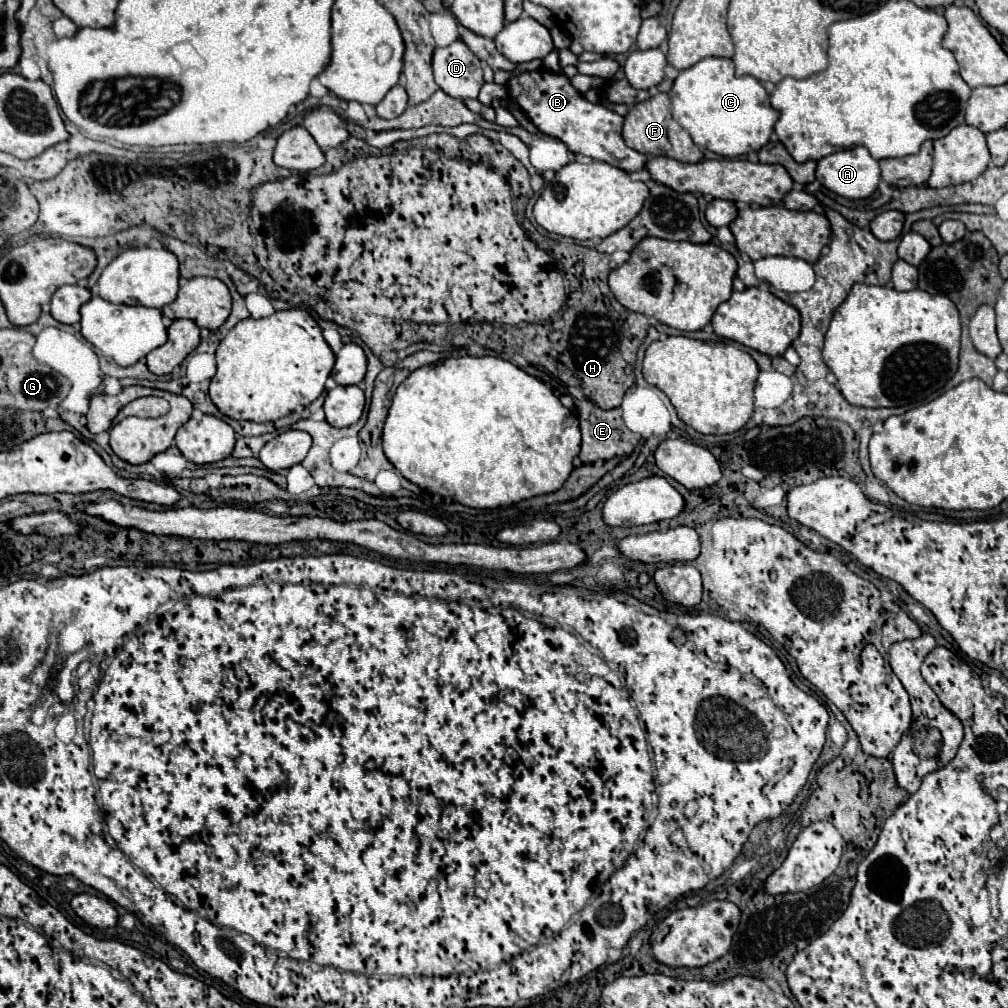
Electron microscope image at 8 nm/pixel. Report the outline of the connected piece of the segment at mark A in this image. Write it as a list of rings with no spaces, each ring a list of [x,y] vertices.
[[[852,147],[820,159],[816,179],[840,197],[866,199],[880,183],[880,167],[866,147]]]

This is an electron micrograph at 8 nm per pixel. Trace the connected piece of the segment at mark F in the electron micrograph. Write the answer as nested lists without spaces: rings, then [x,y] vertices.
[[[658,93],[656,97],[650,97],[642,103],[636,103],[628,115],[624,117],[624,129],[622,129],[622,137],[626,141],[628,147],[636,149],[638,153],[656,157],[672,157],[676,161],[684,161],[684,163],[698,163],[702,161],[702,149],[698,145],[694,145],[694,141],[690,139],[688,131],[682,129],[674,119],[672,119],[672,103],[670,97],[666,93]]]

